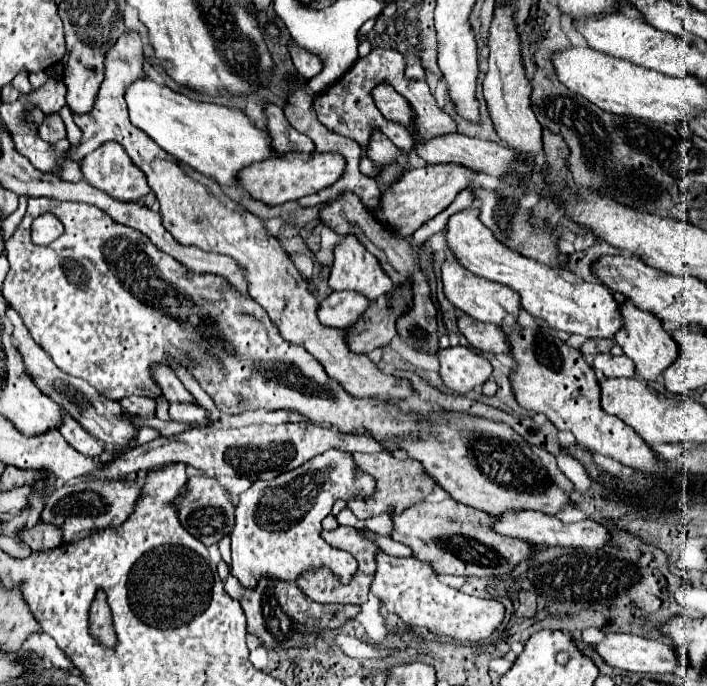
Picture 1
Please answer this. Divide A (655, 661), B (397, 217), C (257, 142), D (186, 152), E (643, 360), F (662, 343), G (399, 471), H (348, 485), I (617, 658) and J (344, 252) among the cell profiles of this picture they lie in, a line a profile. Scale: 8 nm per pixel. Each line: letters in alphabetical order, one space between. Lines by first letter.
A I
B
C D
E F
G
H
J

